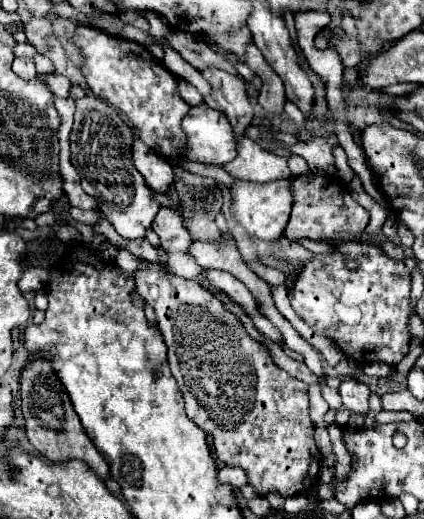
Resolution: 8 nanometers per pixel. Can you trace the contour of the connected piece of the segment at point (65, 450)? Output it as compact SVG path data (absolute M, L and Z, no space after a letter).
M36 358L32 360L20 376L20 408L24 416L24 428L30 444L48 460L60 462L66 458L78 458L84 460L98 478L106 480L108 478L108 464L102 458L102 454L96 450L96 446L90 442L86 436L78 414L74 412L74 406L70 402L70 396L66 388L62 386L60 378L56 376L52 362L46 358Z

